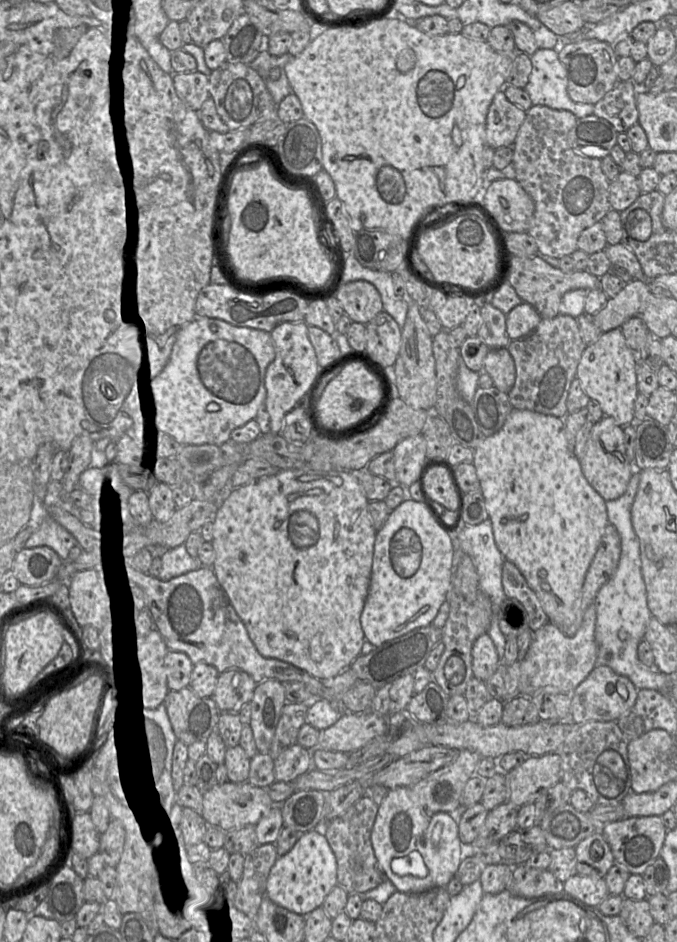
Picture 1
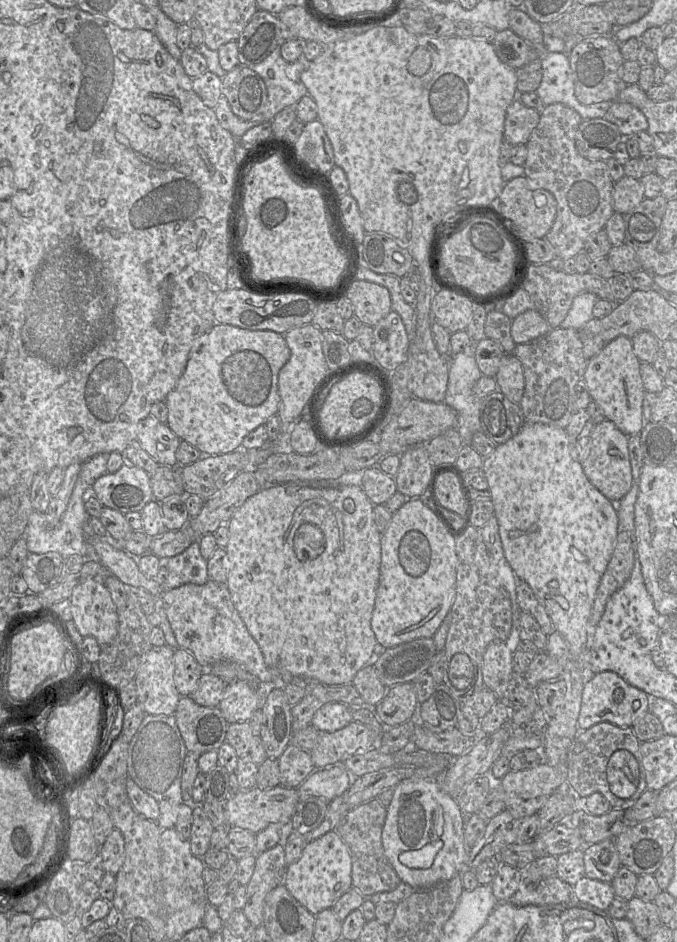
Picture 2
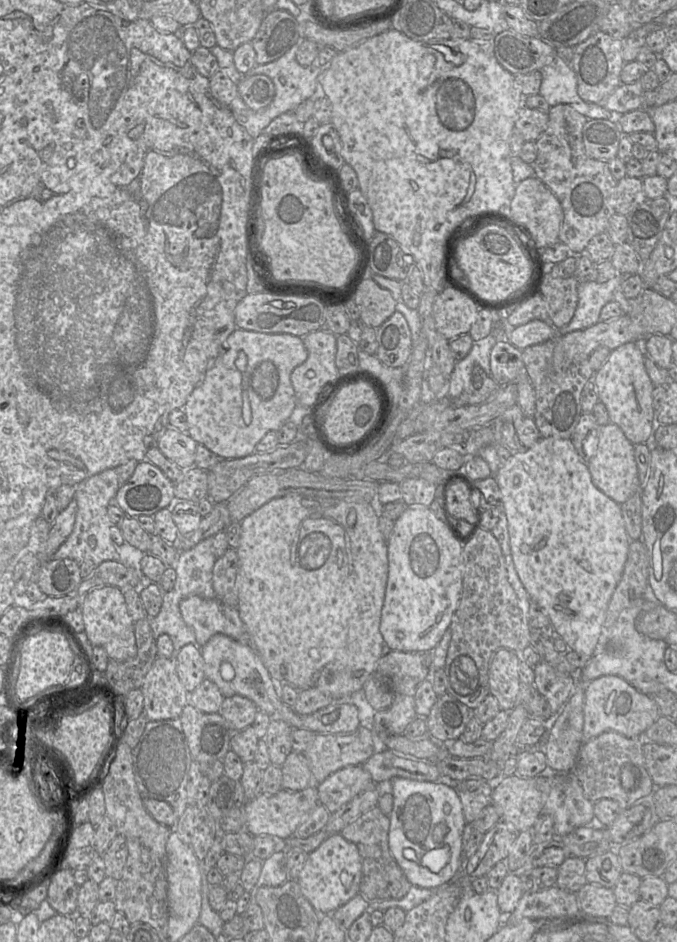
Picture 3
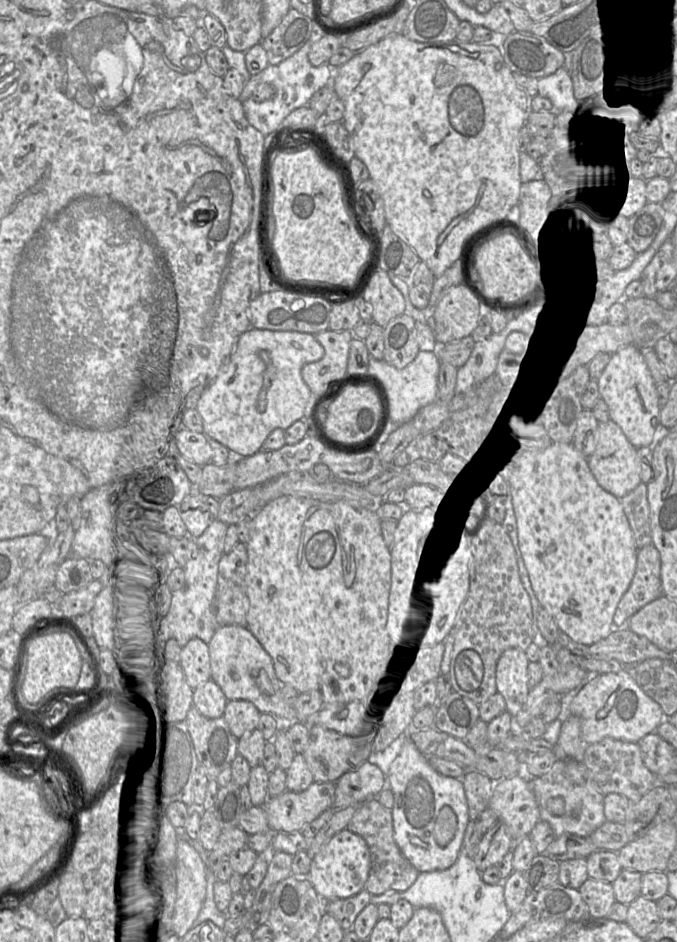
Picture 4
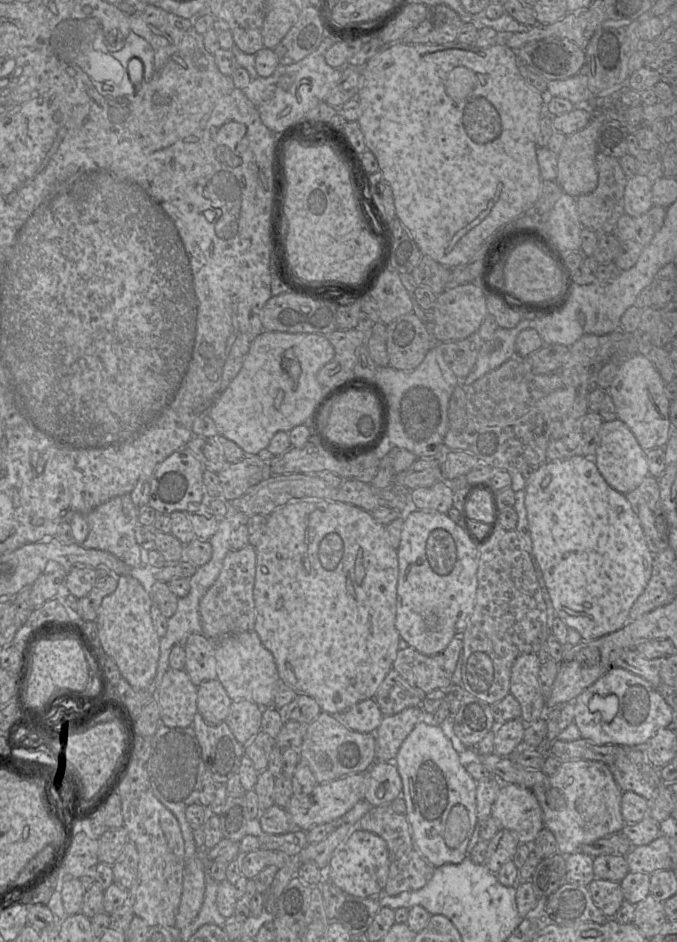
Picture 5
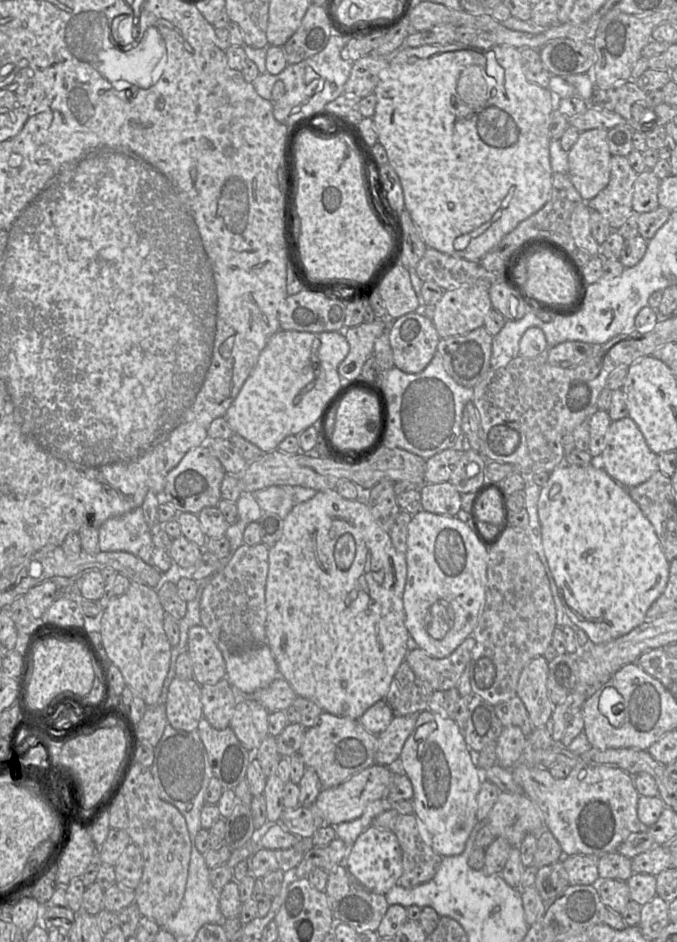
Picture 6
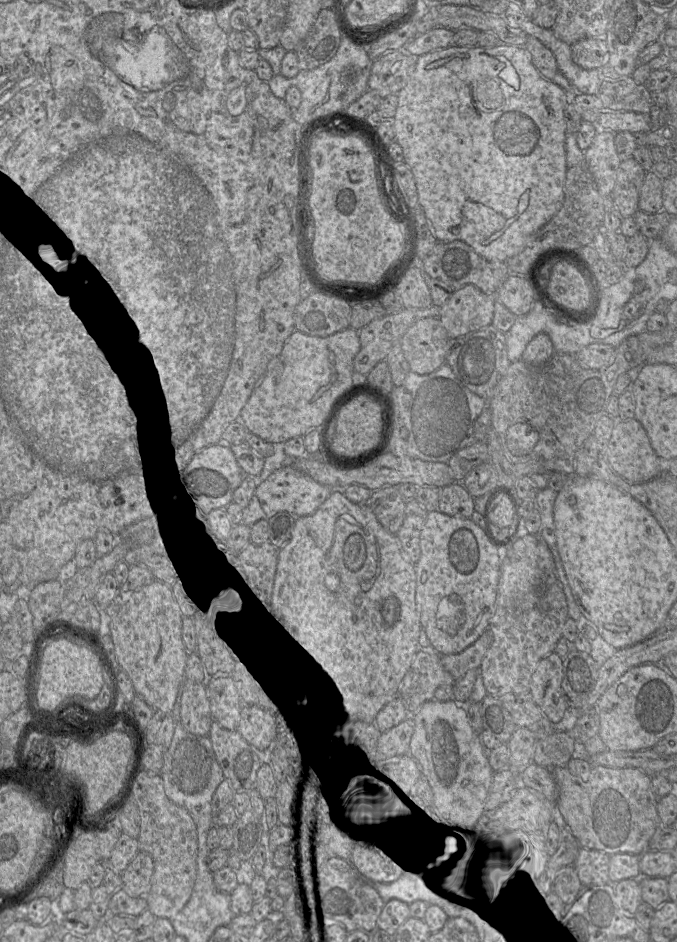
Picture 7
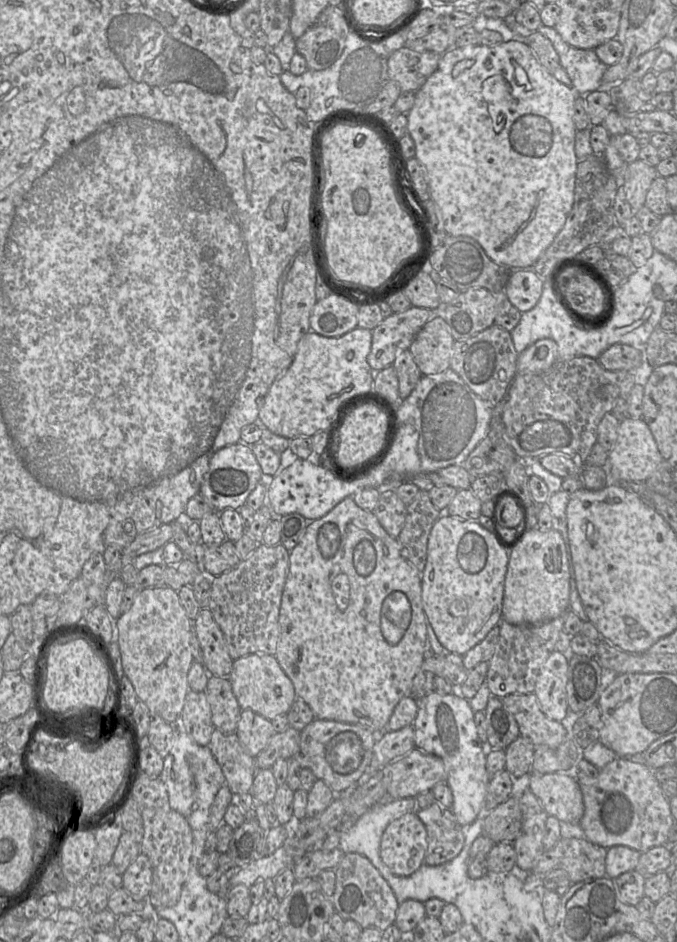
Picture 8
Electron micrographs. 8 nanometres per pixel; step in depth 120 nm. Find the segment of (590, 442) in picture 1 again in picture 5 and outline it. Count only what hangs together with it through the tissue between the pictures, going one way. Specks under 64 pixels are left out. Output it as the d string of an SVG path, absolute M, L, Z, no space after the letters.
M619 419L604 421L594 462L608 485L623 495L639 487L649 475L645 451L640 447L627 425Z

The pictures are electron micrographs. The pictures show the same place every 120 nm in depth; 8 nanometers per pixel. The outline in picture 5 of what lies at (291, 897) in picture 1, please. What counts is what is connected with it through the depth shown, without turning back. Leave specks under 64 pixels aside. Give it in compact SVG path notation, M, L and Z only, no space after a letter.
M354 829L333 852L325 869L325 878L344 892L356 897L379 897L389 873L389 854L386 842L379 836Z

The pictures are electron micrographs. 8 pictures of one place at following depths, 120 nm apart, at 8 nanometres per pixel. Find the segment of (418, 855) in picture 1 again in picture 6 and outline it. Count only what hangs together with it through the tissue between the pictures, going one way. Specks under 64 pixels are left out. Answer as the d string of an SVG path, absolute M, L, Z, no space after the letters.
M424 710L418 714L413 731L407 738L397 764L413 788L413 814L419 819L419 832L423 841L442 857L461 854L477 823L477 796L483 780L482 771L454 719L444 714Z

